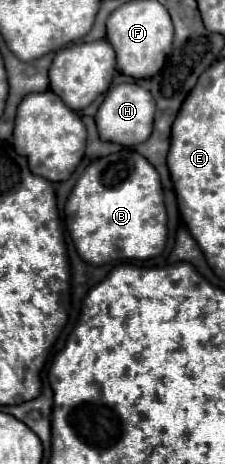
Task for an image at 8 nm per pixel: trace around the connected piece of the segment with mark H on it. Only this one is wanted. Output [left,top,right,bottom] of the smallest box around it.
[95,82,155,146]

